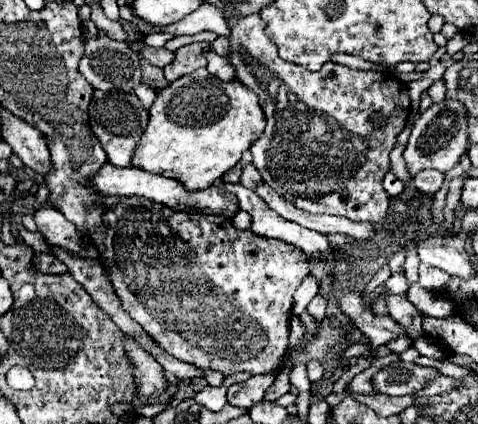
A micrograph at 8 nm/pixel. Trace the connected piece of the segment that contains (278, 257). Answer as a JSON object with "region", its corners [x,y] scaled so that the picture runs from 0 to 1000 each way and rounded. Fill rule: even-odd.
{"region":[[[259,465],[251,469],[243,483],[234,483],[230,493],[222,493],[213,502],[213,526],[184,540],[184,559],[197,568],[201,583],[209,583],[209,601],[213,611],[230,625],[230,667],[238,677],[238,691],[247,696],[247,705],[255,710],[255,729],[285,757],[297,767],[297,776],[326,800],[326,809],[360,842],[381,847],[389,856],[402,856],[410,866],[427,866],[427,870],[448,870],[460,875],[469,884],[485,884],[485,880],[502,880],[502,875],[523,875],[523,880],[565,880],[565,875],[582,875],[594,856],[594,837],[598,837],[598,818],[603,818],[603,752],[611,748],[611,719],[615,719],[615,686],[623,682],[623,672],[640,658],[640,649],[649,644],[644,620],[636,597],[615,583],[603,578],[594,568],[577,568],[577,564],[552,564],[540,554],[527,554],[523,540],[494,540],[485,531],[481,517],[469,517],[469,507],[397,507],[397,502],[368,502],[356,488],[343,488],[339,479],[322,479],[314,469],[301,465]]]}

